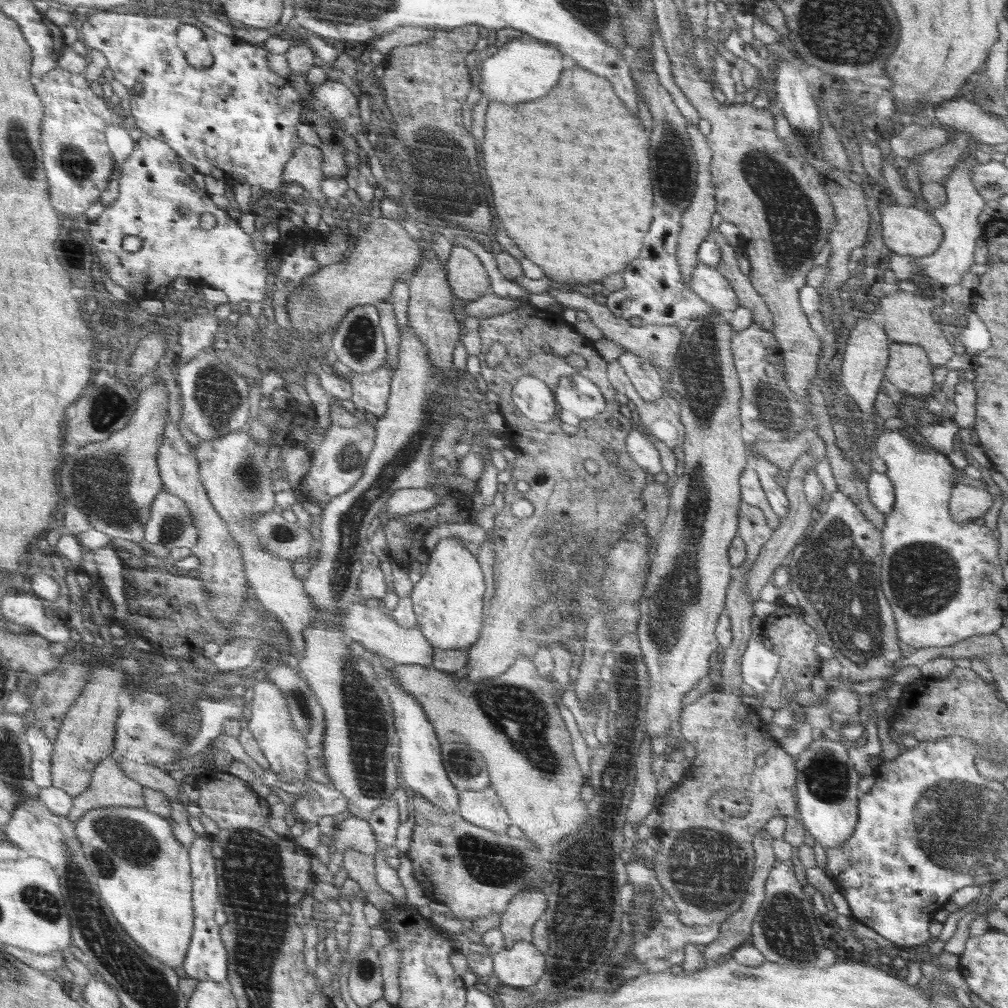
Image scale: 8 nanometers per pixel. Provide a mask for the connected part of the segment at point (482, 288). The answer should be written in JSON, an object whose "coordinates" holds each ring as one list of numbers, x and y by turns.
{"coordinates":[[460,244,451,248,445,267,449,273,450,288,459,299,475,301,492,286,488,270,476,253]]}

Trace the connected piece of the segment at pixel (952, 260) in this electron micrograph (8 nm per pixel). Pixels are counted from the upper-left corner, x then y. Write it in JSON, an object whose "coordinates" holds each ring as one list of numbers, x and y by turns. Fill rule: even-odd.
{"coordinates":[[972,157,959,167,954,167,950,173,950,178,943,186,947,195,946,202,931,213,942,227,944,239,931,255,915,259,928,278,934,278,942,285,959,284,962,276,975,264,975,246,979,244,984,229,980,216,982,208,986,206,986,201,976,193,971,181,971,174,976,165,979,163]]}

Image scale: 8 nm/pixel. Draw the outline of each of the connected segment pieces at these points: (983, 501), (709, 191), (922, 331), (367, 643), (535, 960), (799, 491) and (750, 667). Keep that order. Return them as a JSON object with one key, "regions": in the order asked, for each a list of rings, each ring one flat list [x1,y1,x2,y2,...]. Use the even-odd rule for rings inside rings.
{"regions":[[[956,484,950,502,951,517,957,523,967,523,983,517,992,506,993,496,980,487]],[[689,121,687,124,687,135,690,137,695,162,697,163,697,177,695,178,697,180,697,187,695,188,693,200,681,216,681,229,676,247,677,261,680,267,682,280,690,285,692,273,696,265,699,264,697,257,699,244,702,244,702,242,708,239,709,231,711,230,711,218,712,214,715,212,716,200,711,181,711,160,713,152,711,146,707,143,707,137,700,132,700,129,698,129,696,125]],[[898,288,881,298,879,303,880,312,884,313,885,333,891,342,917,344,921,346,929,355,929,360,934,363,935,367,944,366,952,356,954,356,954,348,950,344,946,344,946,336,940,328,938,322,934,322,932,318,932,310,941,308,940,299,942,297,927,297,924,295,916,295,912,288]],[[355,602,339,619,345,637,360,642,367,652,383,656,393,665,431,666,433,664,433,645,426,640,418,626,402,628,390,613,382,609,372,609,362,602]],[[519,941,503,949,493,959,493,972,504,985,516,988,533,986,545,974,545,954,531,942]],[[802,454,802,456,792,464,792,468,790,468,787,474,788,480,784,489,789,499,789,514,781,519,779,528,773,532,768,543,762,546,761,552,757,556,757,560,755,560,755,563,751,566,751,570,749,570,749,574,747,574,747,586,745,586,745,589,753,598,753,602,758,600,762,587,771,583,776,568,785,565,785,561,788,559,789,554,799,543,801,543,801,540,806,534,808,534,808,530,810,529,808,524,810,524,812,518,816,517,815,510,807,503,803,491,803,482,806,473,808,473,810,469,815,469,817,464,818,463,814,460,812,454]],[[752,633,741,658,741,674,753,694,763,694,778,674,781,656,764,647,761,635]]]}

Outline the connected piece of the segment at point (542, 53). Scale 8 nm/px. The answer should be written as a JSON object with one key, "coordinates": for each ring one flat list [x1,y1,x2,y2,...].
{"coordinates":[[530,36,514,38,507,42,491,58,482,64,482,78,484,81,478,85,481,94,488,100,498,102,528,102,540,98,550,92,550,88,558,82,564,66,562,54,555,44,545,43]]}

